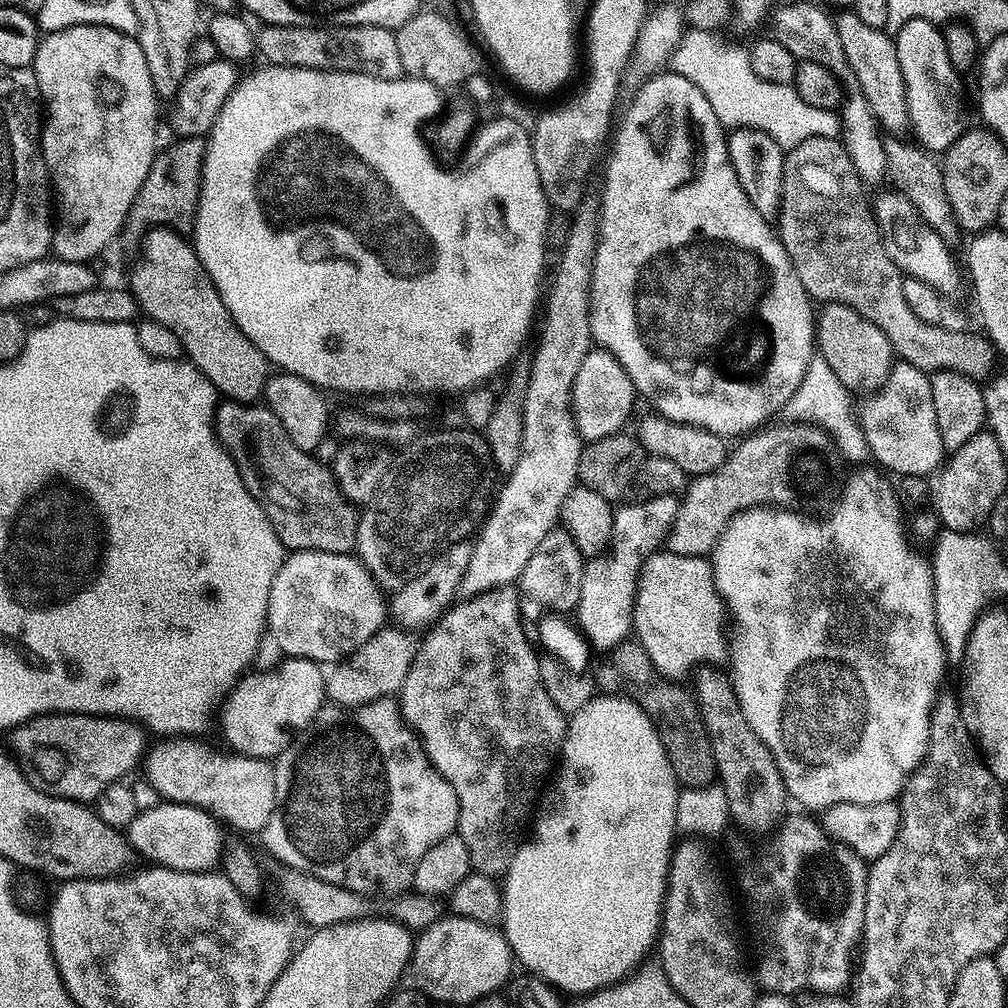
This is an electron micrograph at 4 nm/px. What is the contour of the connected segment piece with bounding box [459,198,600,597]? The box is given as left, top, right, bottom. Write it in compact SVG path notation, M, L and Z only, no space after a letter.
M586 198L580 207L571 213L570 220L572 225L568 228L568 237L564 240L560 261L556 264L556 274L552 278L552 284L550 280L550 287L546 292L546 307L543 309L545 312L544 316L542 312L542 323L538 328L540 345L537 346L532 360L530 359L528 385L524 391L520 457L512 471L507 473L505 480L508 481L501 486L500 493L498 488L494 503L479 525L480 537L472 544L470 566L466 566L466 574L462 574L459 591L461 597L480 596L483 592L492 592L495 588L506 587L507 584L515 585L522 570L526 570L526 562L530 562L530 554L534 554L542 538L546 538L546 534L557 527L560 507L572 488L578 484L578 462L582 441L572 417L572 387L574 378L578 378L578 366L582 366L586 354L594 348L590 330L590 286L594 278L594 254L598 250L600 237L599 203L595 199Z

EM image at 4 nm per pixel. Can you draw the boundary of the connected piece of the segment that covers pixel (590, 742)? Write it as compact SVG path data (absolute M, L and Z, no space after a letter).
M597 694L590 702L586 702L586 706L582 706L582 710L571 713L568 729L564 735L564 744L560 748L558 771L555 776L556 781L552 785L551 783L547 785L548 793L546 788L539 797L538 807L530 824L532 837L529 840L527 837L516 849L510 866L502 877L504 893L502 931L504 937L508 939L508 945L512 947L515 963L519 967L521 964L528 971L525 973L531 974L535 979L544 980L561 994L569 992L572 998L579 998L608 988L612 984L619 984L649 959L648 951L651 948L653 951L657 947L660 925L664 922L664 894L668 891L668 868L672 864L672 849L678 840L676 811L681 789L670 766L670 758L662 746L662 738L652 725L650 717L627 696L615 694Z

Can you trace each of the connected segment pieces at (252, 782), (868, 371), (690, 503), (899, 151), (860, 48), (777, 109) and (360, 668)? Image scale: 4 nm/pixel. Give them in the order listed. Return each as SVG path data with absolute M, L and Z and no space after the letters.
M200 738L177 739L164 740L161 744L153 743L147 749L146 759L142 764L142 772L143 768L145 772L143 775L153 786L159 799L201 808L240 832L263 833L276 805L276 770L273 761L229 754L227 751L215 752L210 745L203 744Z
M824 304L816 312L816 347L818 354L826 358L830 370L834 370L838 382L850 394L871 394L877 392L892 373L894 353L890 338L870 322L862 318L858 310L845 304Z
M783 423L745 435L718 470L697 476L689 483L668 531L667 551L707 557L728 523L748 508L775 506L820 514L835 505L846 479L846 461L838 446L817 424Z
M888 138L884 141L886 150L886 177L887 183L895 191L902 193L910 202L914 202L914 210L922 214L922 218L944 240L955 241L956 235L961 235L962 229L956 223L950 198L946 198L946 182L941 161L933 153L929 152L920 144L908 138Z
M845 10L841 16L837 15L835 22L838 38L842 41L842 51L846 54L846 62L850 62L850 70L854 70L854 78L858 78L862 98L870 102L870 110L877 124L888 134L907 133L909 122L906 82L902 78L901 63L898 62L893 37L885 29L862 22L862 18L858 18L858 14L851 10Z
M688 28L674 50L670 68L706 94L706 102L710 102L714 114L718 114L718 122L725 129L762 130L762 134L770 134L770 138L785 150L806 142L806 138L834 140L841 135L840 117L836 112L806 106L792 84L775 84L758 78L750 66L747 47L743 43L731 44L722 37L714 32Z
M385 626L375 632L369 640L362 642L362 646L358 646L358 650L354 650L354 654L339 661L327 673L327 699L333 705L350 709L399 693L416 657L418 640L412 636L415 635L411 631L399 626Z

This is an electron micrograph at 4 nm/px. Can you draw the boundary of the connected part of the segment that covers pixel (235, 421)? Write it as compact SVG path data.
M229 399L217 403L216 437L238 466L238 474L242 474L242 482L246 490L250 490L250 494L264 507L264 513L270 518L285 549L293 552L318 550L347 553L355 549L356 531L360 521L357 505L352 504L340 493L340 487L332 477L331 467L325 461L316 459L313 453L304 452L298 446L294 446L294 442L290 442L290 434L286 434L286 426L278 422L276 415L268 407L260 402L243 404Z

